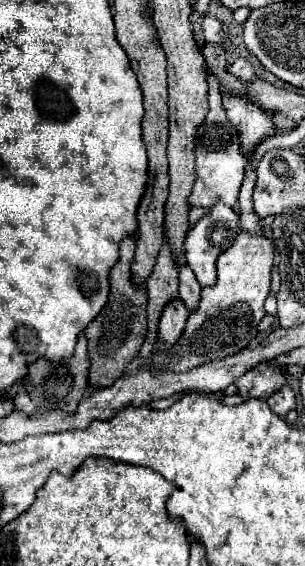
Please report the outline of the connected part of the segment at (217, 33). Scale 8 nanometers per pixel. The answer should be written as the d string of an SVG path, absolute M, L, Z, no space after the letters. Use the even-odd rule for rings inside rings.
M202 17L202 29L204 29L204 37L208 43L224 43L226 41L226 33L222 31L222 23L216 17Z

